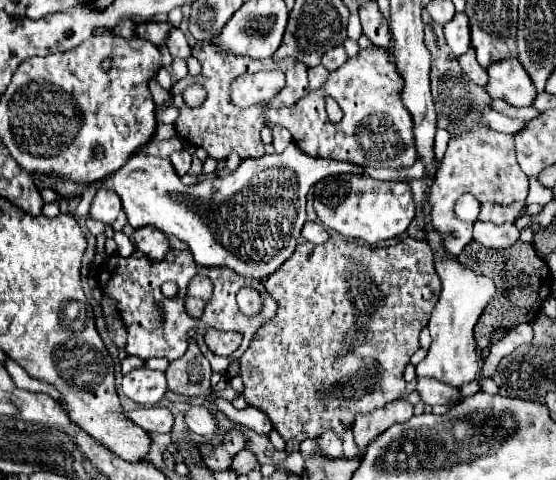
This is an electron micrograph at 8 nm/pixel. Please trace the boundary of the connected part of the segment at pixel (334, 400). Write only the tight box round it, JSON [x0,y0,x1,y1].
[239,234,441,452]

